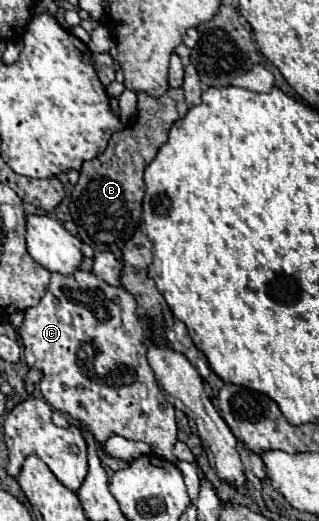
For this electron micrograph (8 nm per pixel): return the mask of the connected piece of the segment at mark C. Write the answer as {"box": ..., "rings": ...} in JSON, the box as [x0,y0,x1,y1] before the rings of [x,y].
{"box":[21,270,179,464],"rings":[[[75,270],[71,276],[63,276],[59,272],[51,274],[49,288],[41,302],[29,310],[25,310],[25,322],[21,328],[25,360],[29,366],[39,368],[43,372],[43,380],[39,388],[43,398],[55,408],[69,414],[79,424],[91,428],[95,438],[103,444],[111,434],[125,436],[129,440],[141,440],[151,446],[151,452],[167,462],[179,464],[173,454],[173,446],[177,442],[177,426],[175,426],[175,408],[161,394],[153,370],[147,364],[147,330],[143,318],[135,314],[137,302],[135,298],[123,290],[121,286],[109,286],[105,280],[97,278],[93,272]]]}

